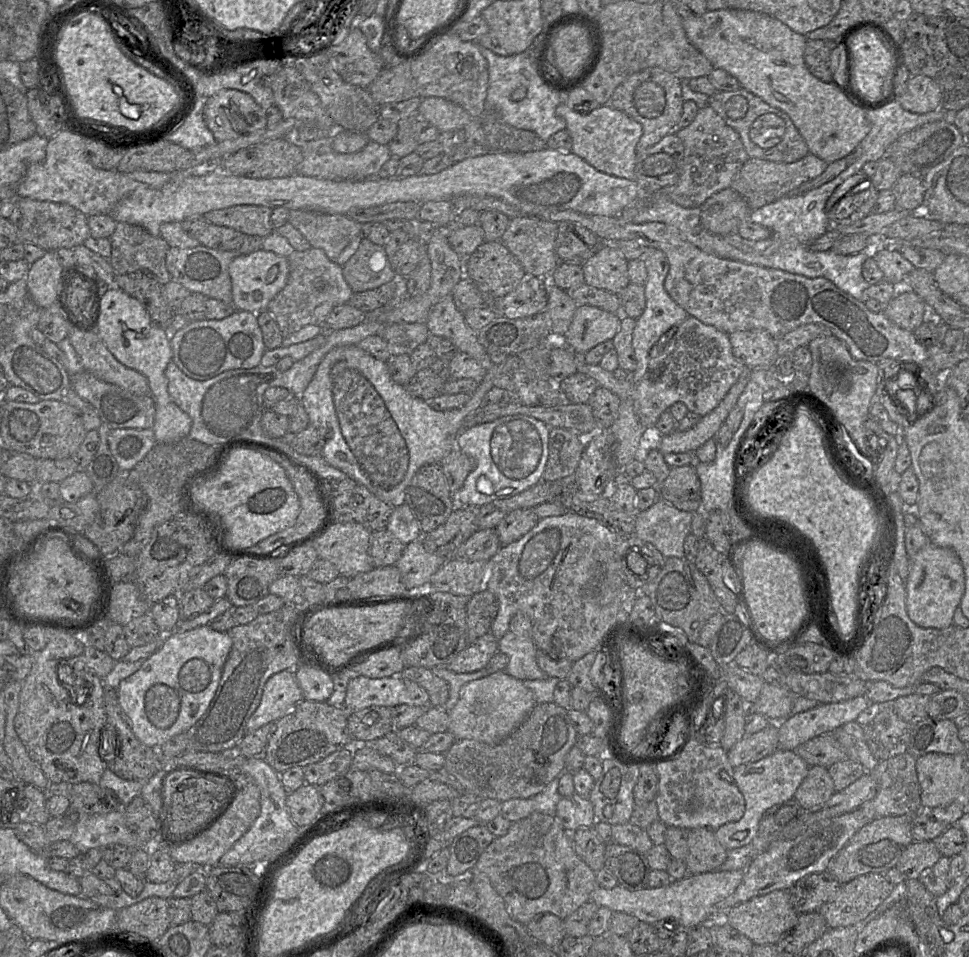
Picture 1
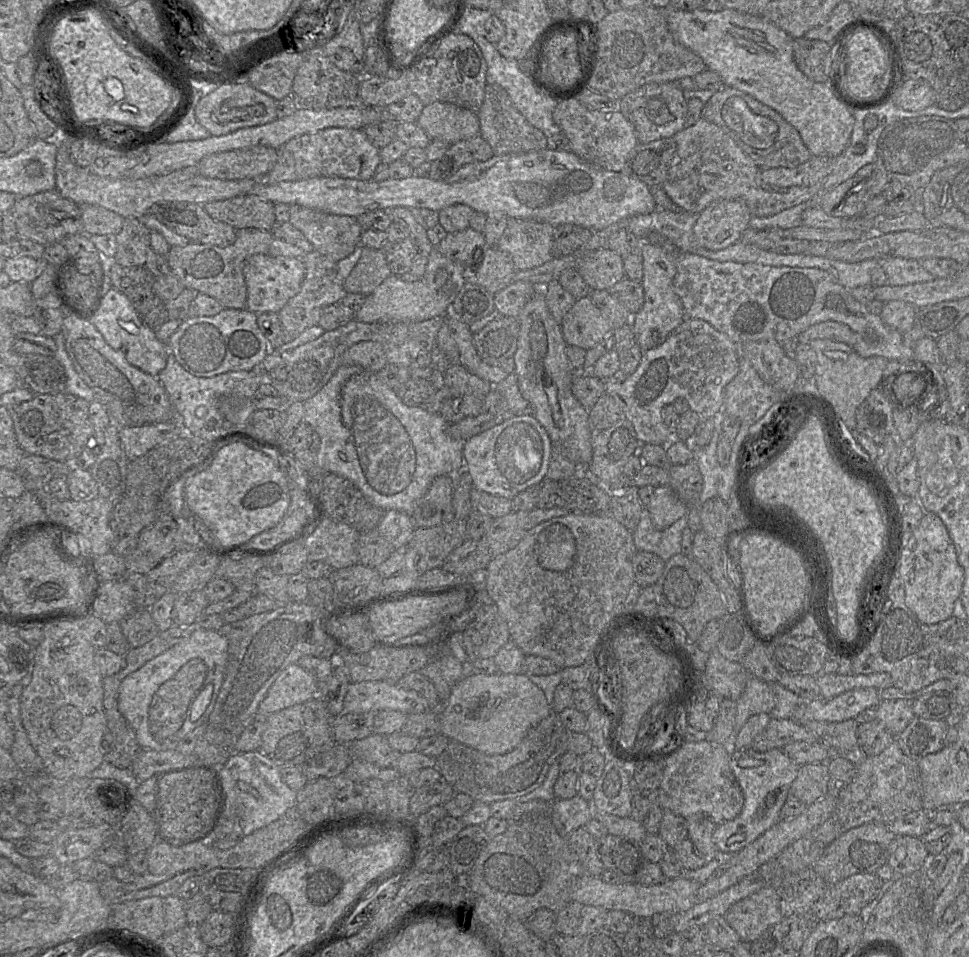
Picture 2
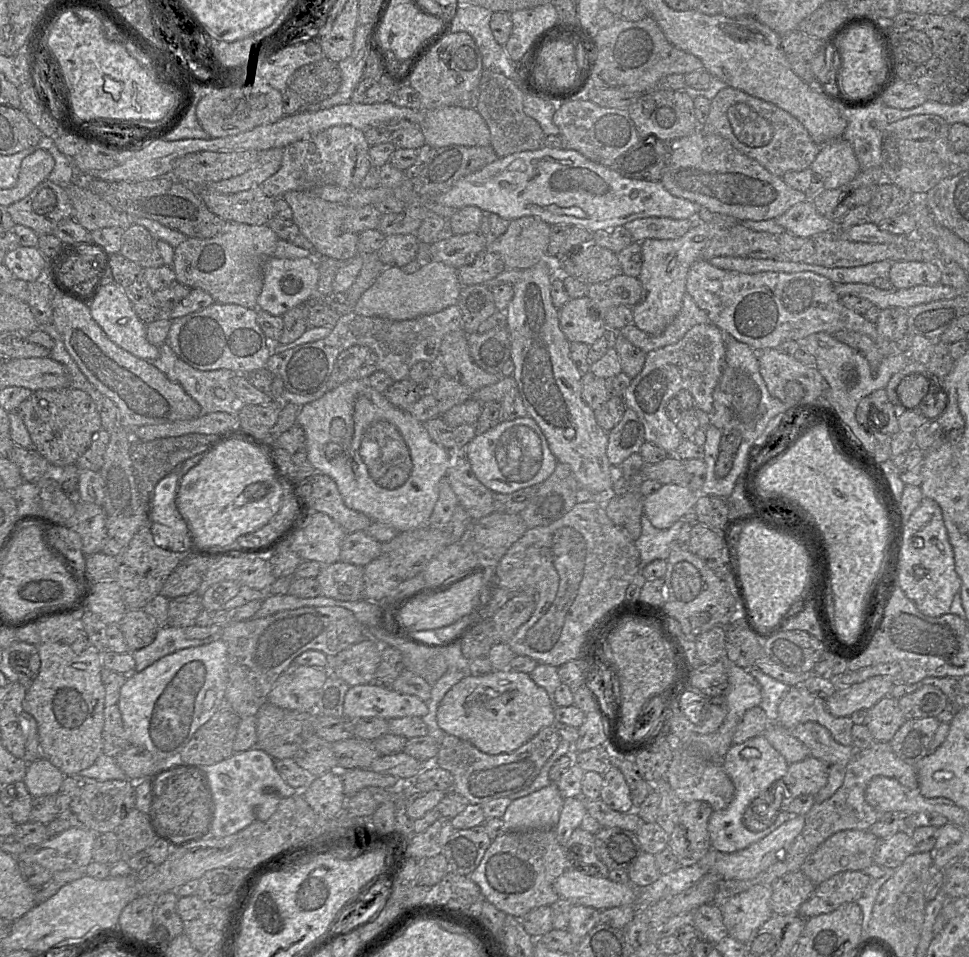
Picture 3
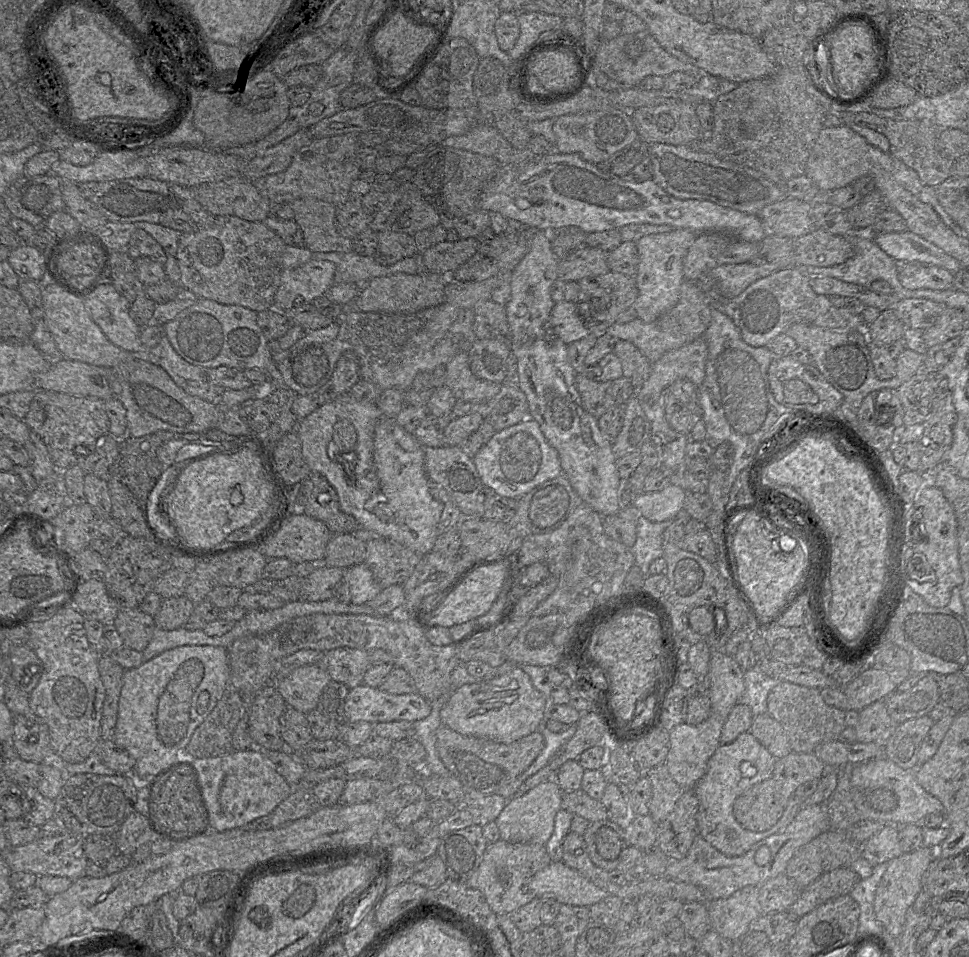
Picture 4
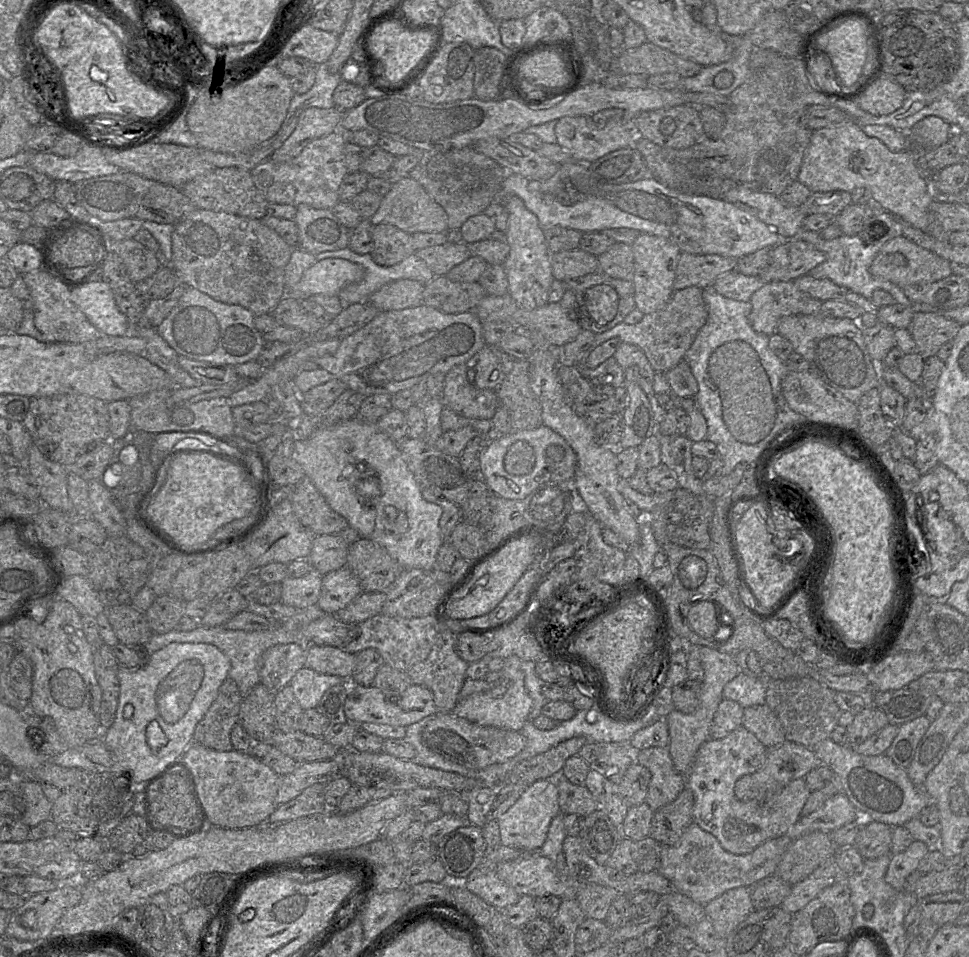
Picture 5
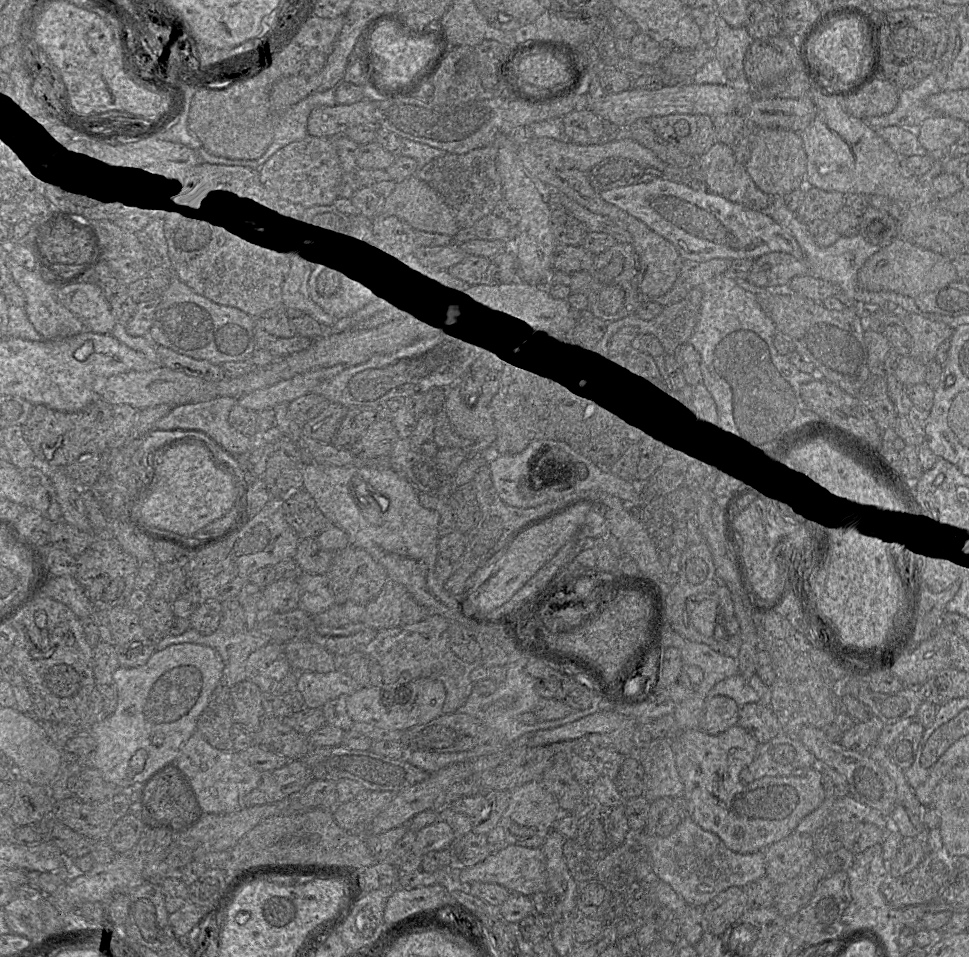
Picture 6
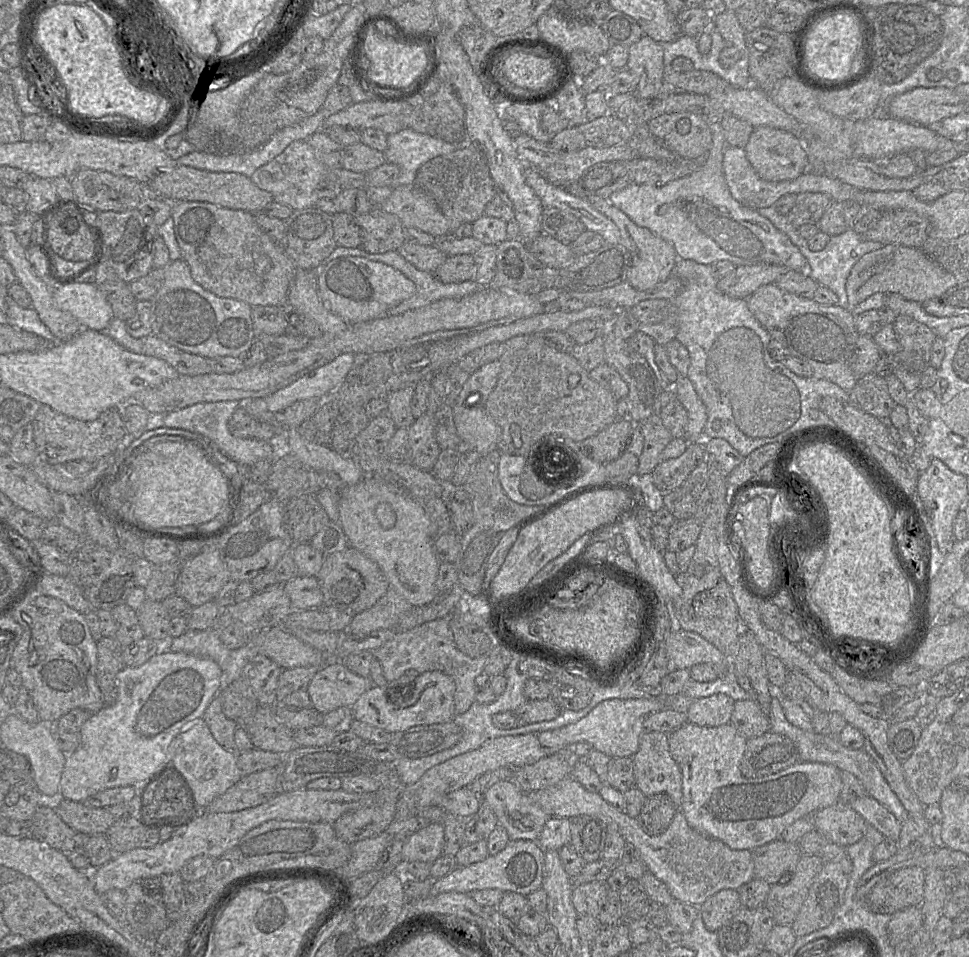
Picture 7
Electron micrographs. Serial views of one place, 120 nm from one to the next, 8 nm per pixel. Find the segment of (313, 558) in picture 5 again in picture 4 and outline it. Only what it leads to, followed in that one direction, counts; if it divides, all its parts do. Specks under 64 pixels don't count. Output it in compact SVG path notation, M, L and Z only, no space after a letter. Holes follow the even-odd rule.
M333 534L329 540L322 563L342 569L365 563L366 543L353 534Z

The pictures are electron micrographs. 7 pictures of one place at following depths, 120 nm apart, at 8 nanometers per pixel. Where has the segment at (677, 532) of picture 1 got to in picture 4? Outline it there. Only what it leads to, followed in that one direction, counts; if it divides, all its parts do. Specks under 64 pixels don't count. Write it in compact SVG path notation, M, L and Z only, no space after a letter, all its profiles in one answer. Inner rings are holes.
M640 516L636 526L636 542L630 548L635 558L635 564L642 574L648 576L650 564L663 556L663 532L674 522L651 522Z

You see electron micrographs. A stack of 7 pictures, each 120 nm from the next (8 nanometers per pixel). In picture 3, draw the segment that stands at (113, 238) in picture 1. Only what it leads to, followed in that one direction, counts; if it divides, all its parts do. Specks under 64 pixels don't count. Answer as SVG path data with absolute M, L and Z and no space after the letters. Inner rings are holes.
M133 223L122 236L120 254L142 268L157 268L164 265L157 249L156 239L144 227Z

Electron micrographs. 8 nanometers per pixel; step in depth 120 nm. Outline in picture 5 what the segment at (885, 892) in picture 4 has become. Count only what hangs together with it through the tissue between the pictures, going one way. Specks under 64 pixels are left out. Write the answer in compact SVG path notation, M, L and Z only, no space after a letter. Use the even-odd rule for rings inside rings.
M914 840L903 852L891 855L885 881L894 889L903 890L907 877L931 850L925 843Z

